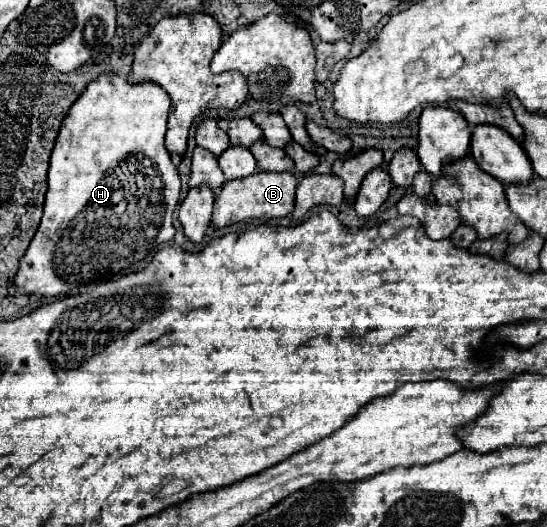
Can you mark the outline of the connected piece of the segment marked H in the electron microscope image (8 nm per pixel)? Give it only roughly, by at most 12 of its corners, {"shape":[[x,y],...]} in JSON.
{"shape":[[116,73],[60,125],[16,287],[120,279],[174,239],[170,95]]}

